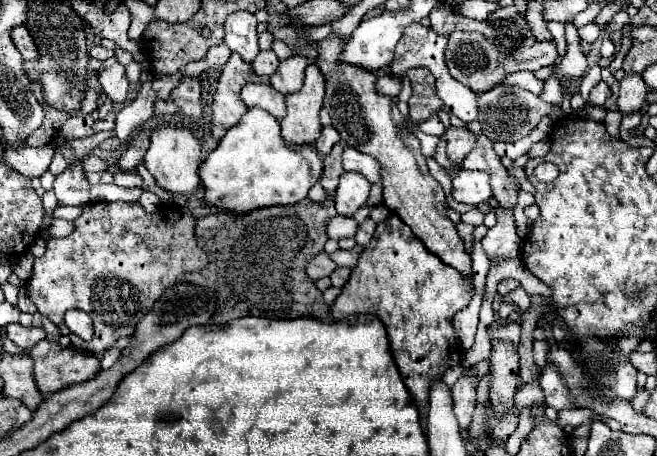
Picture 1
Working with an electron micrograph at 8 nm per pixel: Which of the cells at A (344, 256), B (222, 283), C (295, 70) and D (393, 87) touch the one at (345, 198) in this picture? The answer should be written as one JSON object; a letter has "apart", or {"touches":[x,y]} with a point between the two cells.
{"A":"apart","B":{"touches":[334,204]},"C":"apart","D":"apart"}

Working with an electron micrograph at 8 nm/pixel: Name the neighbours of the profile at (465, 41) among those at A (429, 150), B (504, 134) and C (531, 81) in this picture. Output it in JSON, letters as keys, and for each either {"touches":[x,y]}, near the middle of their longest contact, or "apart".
{"A":"apart","B":{"touches":[489,89]},"C":{"touches":[515,72]}}

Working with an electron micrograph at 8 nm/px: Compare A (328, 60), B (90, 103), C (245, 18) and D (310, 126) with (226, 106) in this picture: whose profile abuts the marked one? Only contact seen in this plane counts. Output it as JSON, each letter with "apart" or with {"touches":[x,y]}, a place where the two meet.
{"A":"apart","B":"apart","C":{"touches":[241,57]},"D":"apart"}

